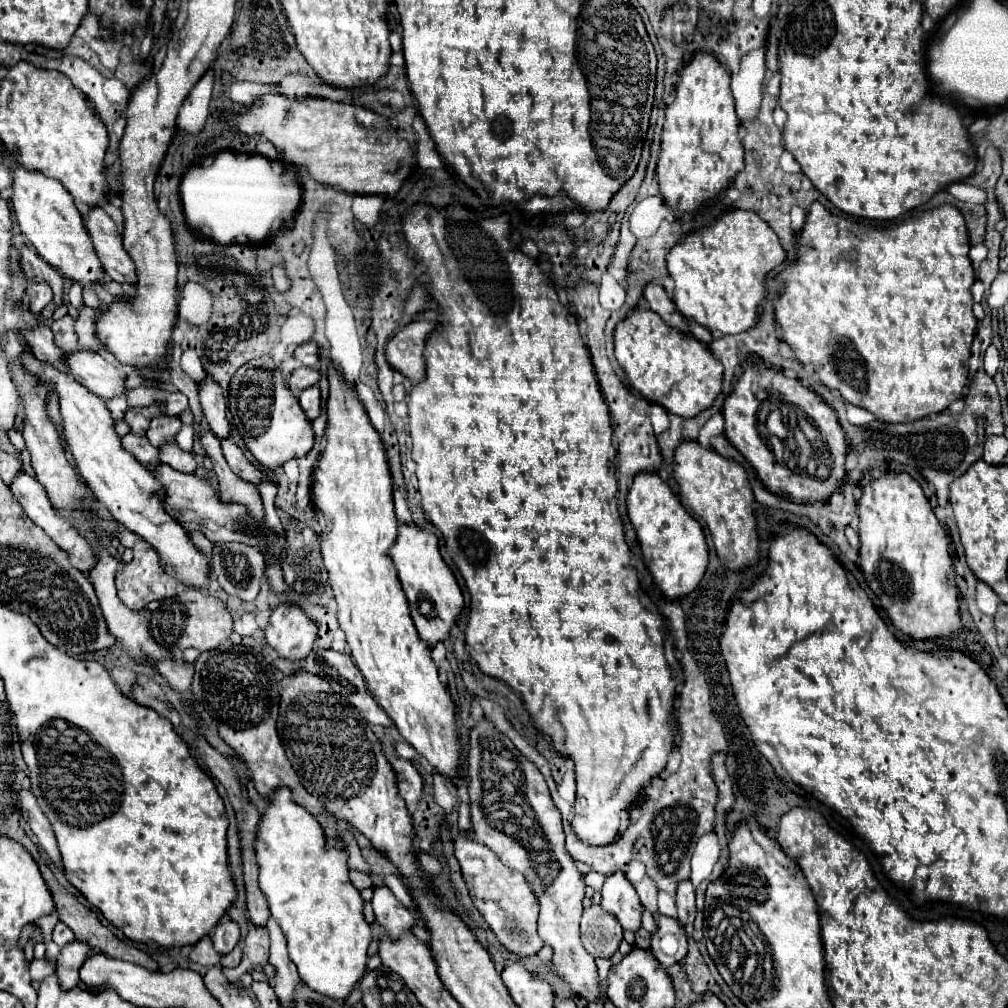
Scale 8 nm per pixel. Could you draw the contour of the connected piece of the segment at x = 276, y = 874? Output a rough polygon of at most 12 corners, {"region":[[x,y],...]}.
{"region":[[278,787],[254,843],[302,981],[344,999],[372,939],[346,849]]}

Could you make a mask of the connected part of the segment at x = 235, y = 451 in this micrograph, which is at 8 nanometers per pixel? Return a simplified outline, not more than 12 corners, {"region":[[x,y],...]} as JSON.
{"region":[[222,441],[230,469],[250,483],[264,477],[232,441]]}

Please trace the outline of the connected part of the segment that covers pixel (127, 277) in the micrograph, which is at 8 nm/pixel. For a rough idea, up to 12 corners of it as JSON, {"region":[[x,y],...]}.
{"region":[[102,207],[82,219],[106,275],[136,283],[120,231]]}

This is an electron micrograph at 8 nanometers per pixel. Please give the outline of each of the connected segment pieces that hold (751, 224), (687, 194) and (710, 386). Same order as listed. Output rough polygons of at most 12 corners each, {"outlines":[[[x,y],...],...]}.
{"outlines":[[[726,209],[666,253],[674,303],[710,331],[756,325],[784,261]],[[696,53],[660,143],[660,195],[694,211],[744,167],[728,69]],[[650,309],[616,325],[634,389],[680,417],[720,393],[722,363]]]}

